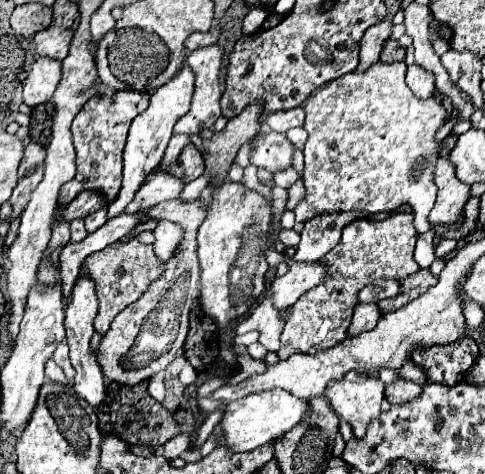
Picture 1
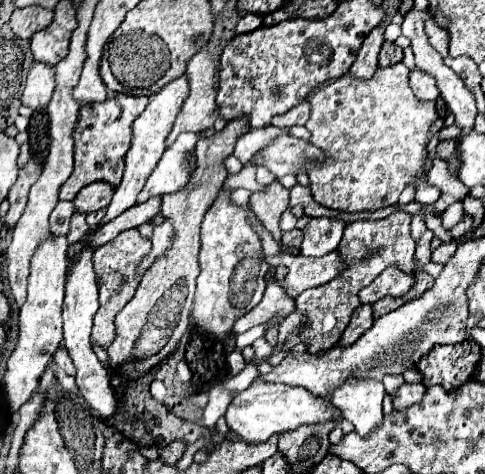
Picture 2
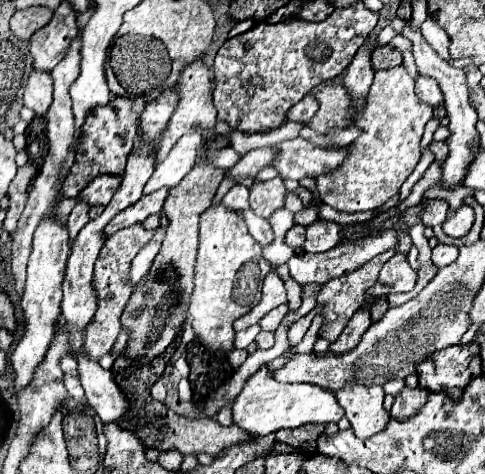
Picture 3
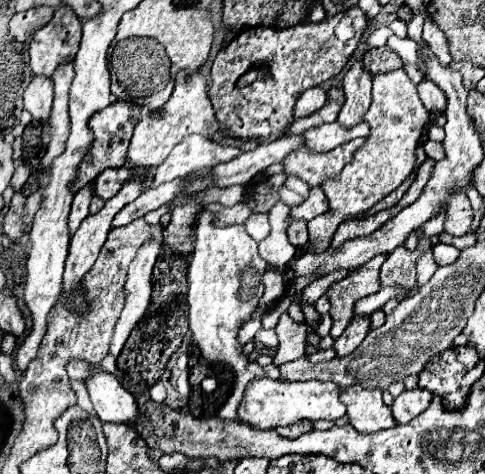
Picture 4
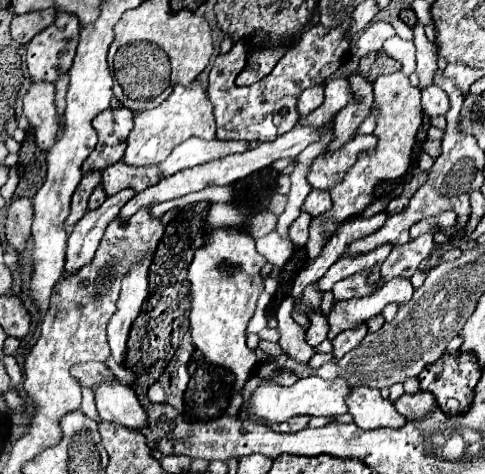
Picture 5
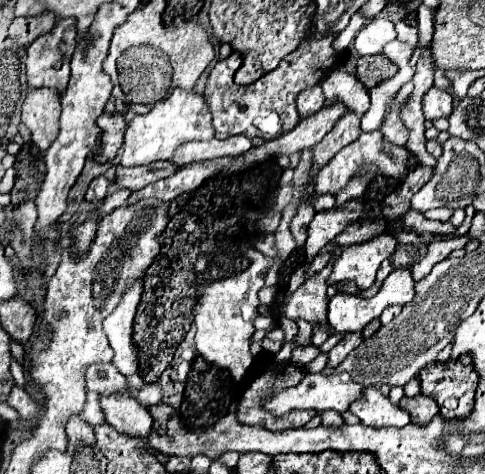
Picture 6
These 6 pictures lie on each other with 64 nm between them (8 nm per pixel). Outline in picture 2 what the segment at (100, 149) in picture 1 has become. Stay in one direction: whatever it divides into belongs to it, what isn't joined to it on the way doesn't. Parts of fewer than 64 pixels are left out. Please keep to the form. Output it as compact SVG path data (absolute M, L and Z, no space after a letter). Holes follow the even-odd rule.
M114 94L104 102L86 104L80 108L78 122L74 128L74 172L60 188L60 200L74 200L76 192L92 182L106 182L112 188L118 188L125 167L124 157L132 140L132 120L144 112L148 96L132 94ZM92 150L92 156L88 154Z

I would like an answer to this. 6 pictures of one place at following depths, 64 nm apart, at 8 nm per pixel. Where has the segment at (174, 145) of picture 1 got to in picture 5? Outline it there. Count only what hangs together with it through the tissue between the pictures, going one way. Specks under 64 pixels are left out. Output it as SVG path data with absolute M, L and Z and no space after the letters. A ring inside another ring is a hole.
M190 138L182 144L178 144L172 154L158 164L160 170L160 178L168 178L176 172L182 172L186 168L194 168L198 164L206 164L212 160L220 160L224 156L230 154L238 154L244 152L248 148L248 142L240 142L240 140L202 140L202 138Z

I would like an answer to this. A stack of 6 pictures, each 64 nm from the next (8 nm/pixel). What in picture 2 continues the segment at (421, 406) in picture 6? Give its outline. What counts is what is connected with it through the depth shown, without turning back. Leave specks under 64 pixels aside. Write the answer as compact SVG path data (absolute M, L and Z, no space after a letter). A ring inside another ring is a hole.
M404 382L390 396L392 396L394 408L400 410L400 408L408 408L408 406L420 402L422 396L424 396L424 392L426 392L426 386L424 384L408 384L408 382Z

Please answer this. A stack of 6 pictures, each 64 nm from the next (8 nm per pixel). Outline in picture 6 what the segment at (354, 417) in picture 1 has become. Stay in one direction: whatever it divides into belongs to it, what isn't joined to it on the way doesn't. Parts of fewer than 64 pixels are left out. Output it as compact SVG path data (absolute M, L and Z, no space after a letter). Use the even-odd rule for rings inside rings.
M364 388L362 396L350 404L350 412L360 418L364 426L394 426L404 428L410 422L408 412L394 406L378 388Z

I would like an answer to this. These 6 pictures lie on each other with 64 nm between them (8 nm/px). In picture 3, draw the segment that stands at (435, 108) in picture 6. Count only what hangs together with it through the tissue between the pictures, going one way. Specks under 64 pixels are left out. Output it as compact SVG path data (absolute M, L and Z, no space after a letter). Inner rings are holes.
M418 76L416 78L416 96L424 104L432 104L432 106L438 106L442 102L442 92L440 92L436 80L432 80L428 76Z

